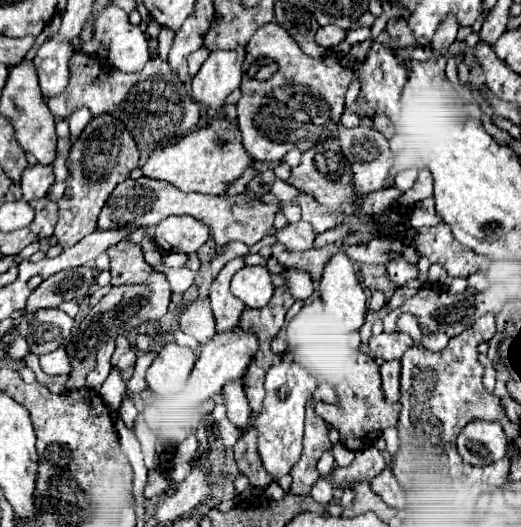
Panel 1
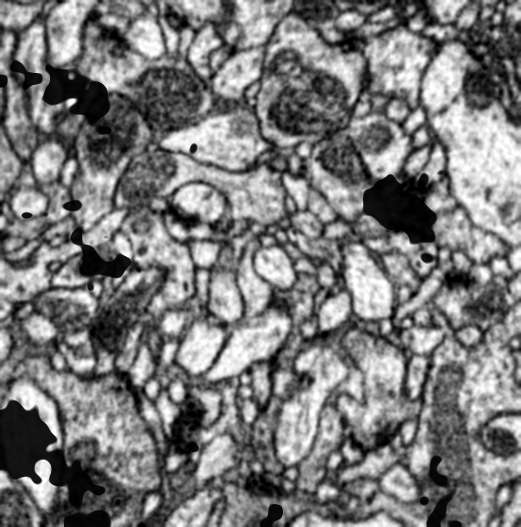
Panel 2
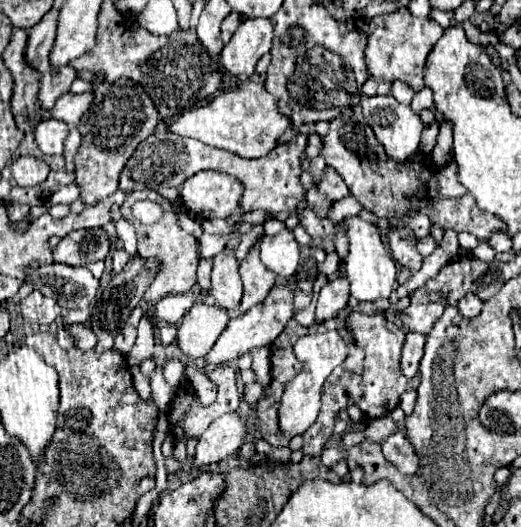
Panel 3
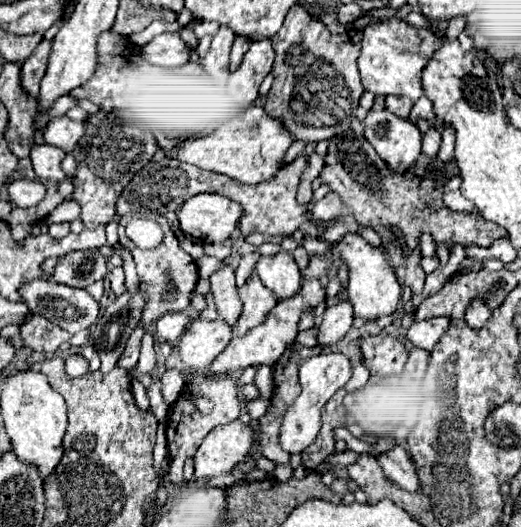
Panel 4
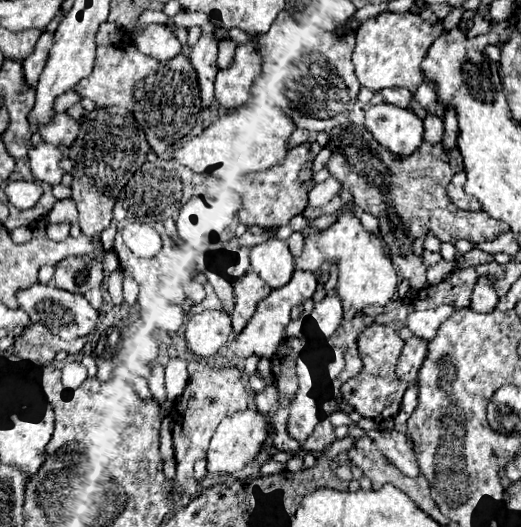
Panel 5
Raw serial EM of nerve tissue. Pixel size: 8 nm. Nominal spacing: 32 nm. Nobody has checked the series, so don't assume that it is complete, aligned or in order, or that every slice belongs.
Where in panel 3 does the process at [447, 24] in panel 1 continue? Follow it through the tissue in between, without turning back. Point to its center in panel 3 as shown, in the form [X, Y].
[463, 14]

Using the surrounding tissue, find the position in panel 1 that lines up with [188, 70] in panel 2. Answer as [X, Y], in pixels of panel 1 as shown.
[168, 77]

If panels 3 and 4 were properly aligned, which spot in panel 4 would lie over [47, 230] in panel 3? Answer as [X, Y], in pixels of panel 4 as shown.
[47, 251]

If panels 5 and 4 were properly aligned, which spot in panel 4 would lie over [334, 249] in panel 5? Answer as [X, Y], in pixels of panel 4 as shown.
[340, 262]

